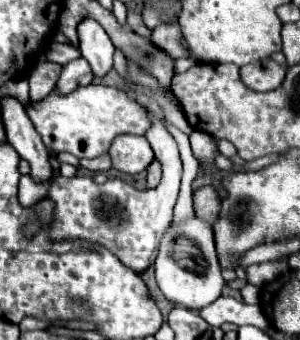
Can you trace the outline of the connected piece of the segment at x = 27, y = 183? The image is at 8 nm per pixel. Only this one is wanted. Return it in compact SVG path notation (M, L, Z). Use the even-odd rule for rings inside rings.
M52 171L52 177L46 179L46 181L36 181L30 173L28 175L22 175L20 179L20 203L26 207L26 205L34 205L36 201L48 197L48 189L50 189L50 183L54 183L54 179L60 175L60 171Z

